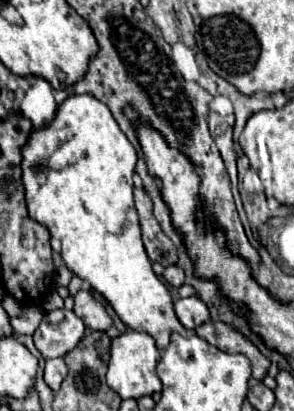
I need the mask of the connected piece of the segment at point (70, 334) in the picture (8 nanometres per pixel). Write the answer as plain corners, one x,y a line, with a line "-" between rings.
66,308
44,312
40,326
34,332
34,346
38,352
50,358
66,356
84,336
84,322

